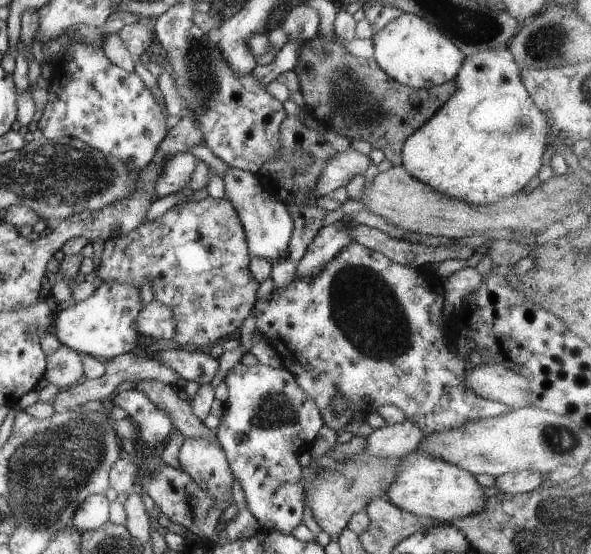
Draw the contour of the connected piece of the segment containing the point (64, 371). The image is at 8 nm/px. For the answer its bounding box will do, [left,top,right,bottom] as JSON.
[39,345,84,389]

